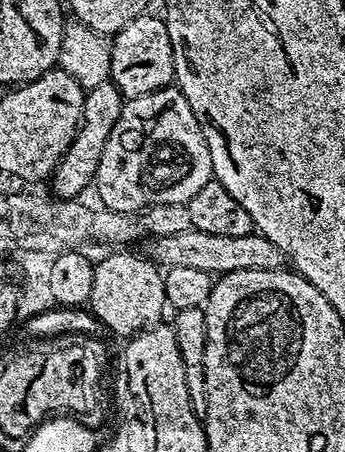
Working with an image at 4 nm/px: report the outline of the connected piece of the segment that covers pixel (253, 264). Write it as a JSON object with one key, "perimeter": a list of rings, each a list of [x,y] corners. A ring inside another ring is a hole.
{"perimeter":[[[192,229],[177,233],[173,237],[155,239],[152,244],[151,252],[149,252],[150,258],[163,269],[181,265],[188,269],[201,269],[201,273],[218,277],[234,271],[248,271],[249,269],[278,271],[281,267],[278,249],[265,236],[258,233],[245,237],[225,237]]]}

